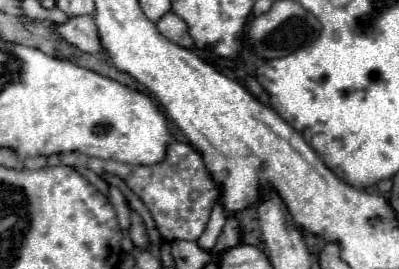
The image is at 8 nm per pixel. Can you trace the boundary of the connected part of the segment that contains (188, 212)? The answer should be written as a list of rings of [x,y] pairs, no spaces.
[[[170,142],[166,148],[164,160],[158,164],[152,164],[152,166],[130,166],[130,164],[122,164],[122,162],[114,162],[114,160],[88,158],[78,152],[48,156],[48,166],[60,166],[60,164],[72,166],[76,170],[90,168],[98,176],[114,174],[114,176],[122,178],[128,184],[128,188],[150,208],[160,236],[168,242],[198,240],[198,236],[204,232],[204,226],[210,218],[210,210],[218,198],[218,190],[216,190],[210,174],[204,168],[202,156],[190,144],[182,144],[182,142]]]

